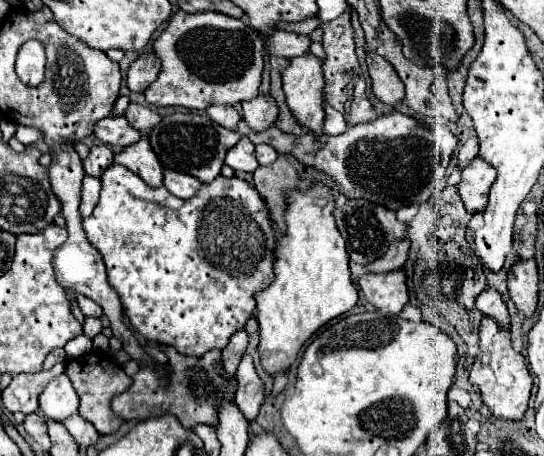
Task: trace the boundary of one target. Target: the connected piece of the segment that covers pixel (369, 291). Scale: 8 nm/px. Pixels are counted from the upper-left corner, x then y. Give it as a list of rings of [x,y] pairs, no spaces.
[[[403,269],[385,275],[363,275],[359,279],[359,287],[365,299],[375,305],[383,315],[399,315],[409,301]]]

